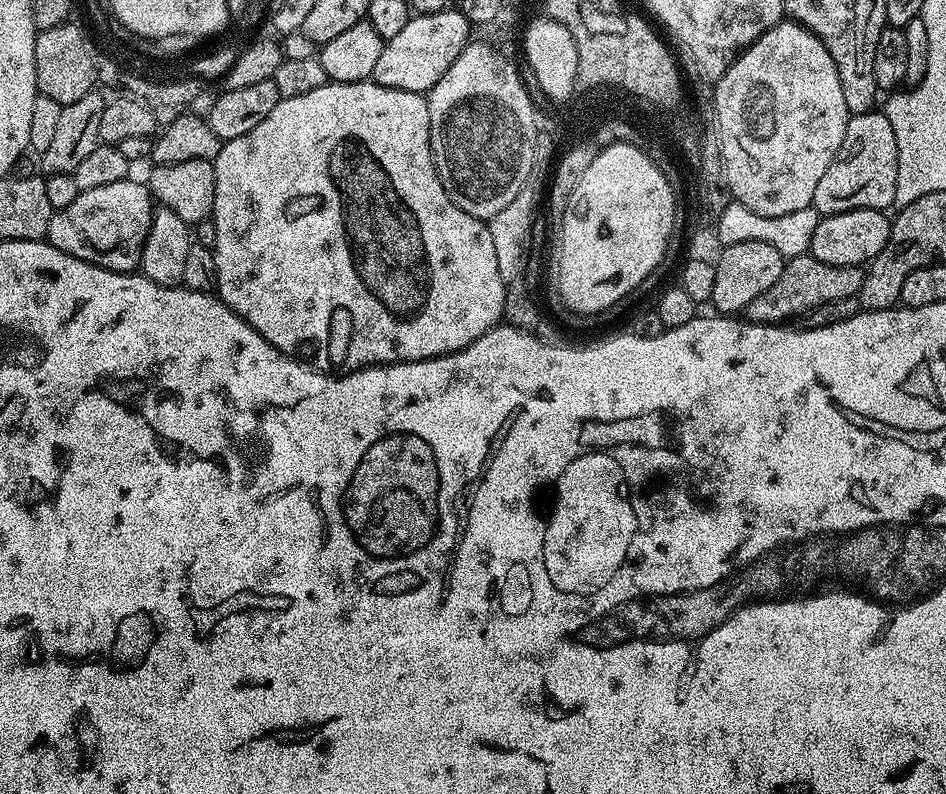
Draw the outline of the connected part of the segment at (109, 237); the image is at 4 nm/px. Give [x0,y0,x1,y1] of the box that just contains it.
[46,178,154,273]

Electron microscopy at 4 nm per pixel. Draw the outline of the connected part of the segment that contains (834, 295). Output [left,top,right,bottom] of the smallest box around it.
[742,254,865,324]

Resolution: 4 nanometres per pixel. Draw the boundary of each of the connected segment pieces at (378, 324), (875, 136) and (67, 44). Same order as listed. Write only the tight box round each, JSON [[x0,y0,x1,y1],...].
[[210,79,506,374],[812,110,898,216],[34,23,98,106]]

